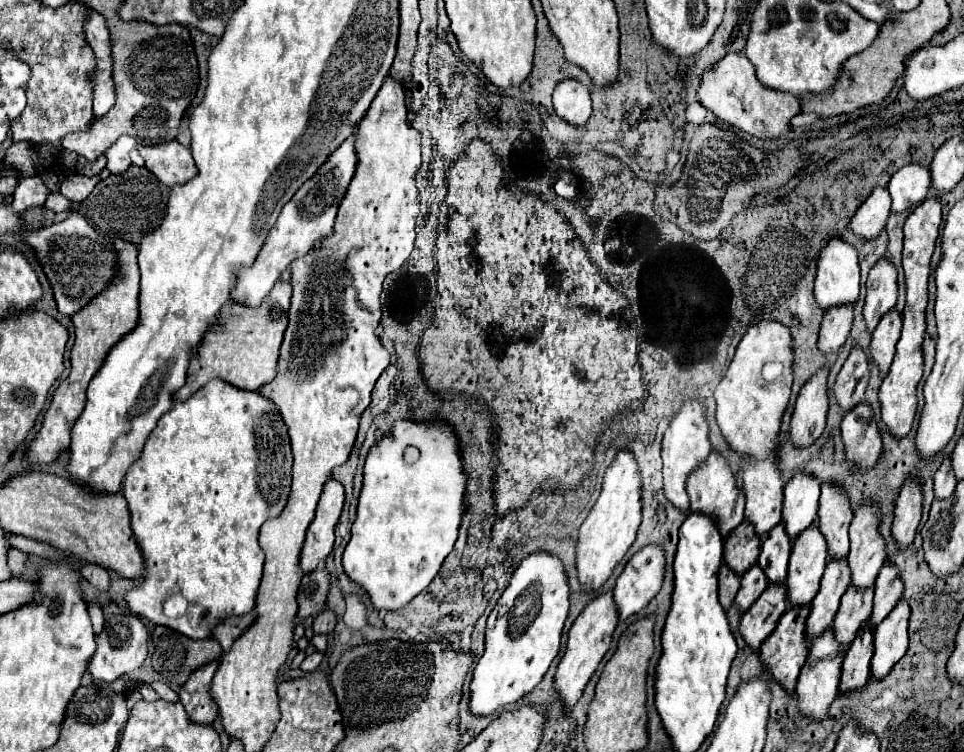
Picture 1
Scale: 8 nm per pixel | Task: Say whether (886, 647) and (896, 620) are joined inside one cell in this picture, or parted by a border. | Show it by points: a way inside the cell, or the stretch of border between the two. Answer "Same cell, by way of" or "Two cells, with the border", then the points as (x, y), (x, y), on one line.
Same cell, by way of (886, 646)

